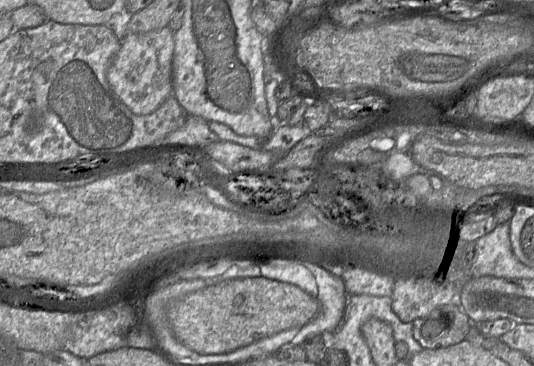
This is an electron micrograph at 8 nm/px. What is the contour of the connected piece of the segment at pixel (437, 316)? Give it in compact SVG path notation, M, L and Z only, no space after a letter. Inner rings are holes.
M446 304L412 322L414 339L423 349L439 349L468 338L472 322L459 305Z

